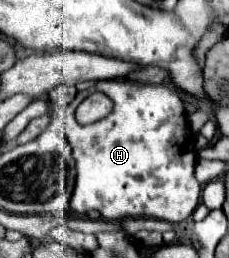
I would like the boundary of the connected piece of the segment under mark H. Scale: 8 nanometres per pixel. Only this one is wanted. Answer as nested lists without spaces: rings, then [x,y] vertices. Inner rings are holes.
[[[104,80],[90,90],[78,92],[78,96],[68,104],[64,116],[64,132],[72,146],[72,156],[76,160],[76,186],[70,198],[72,214],[86,214],[98,210],[106,220],[124,218],[158,218],[166,222],[186,220],[200,200],[200,182],[194,178],[196,150],[194,132],[188,126],[188,116],[180,92],[172,84],[140,84],[128,80]],[[92,92],[104,92],[112,102],[114,110],[88,126],[82,126],[74,118],[76,106]]]

